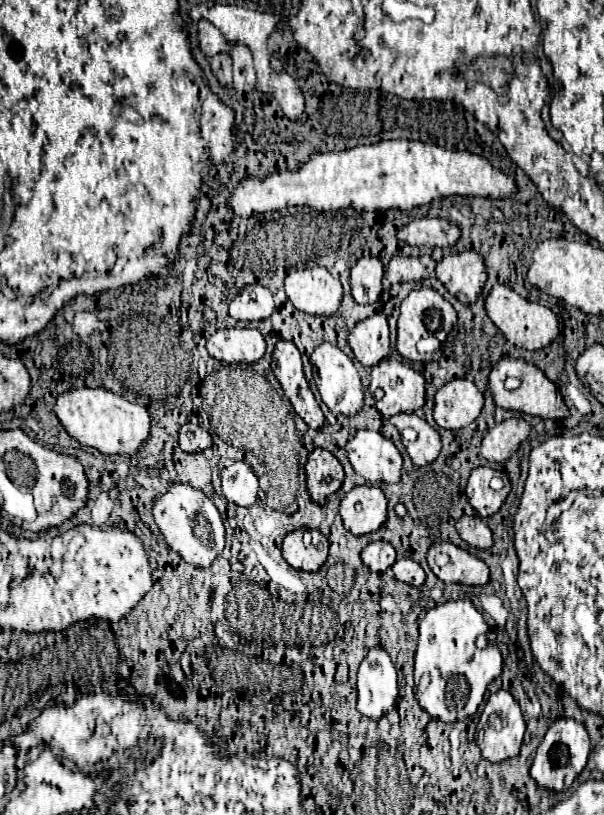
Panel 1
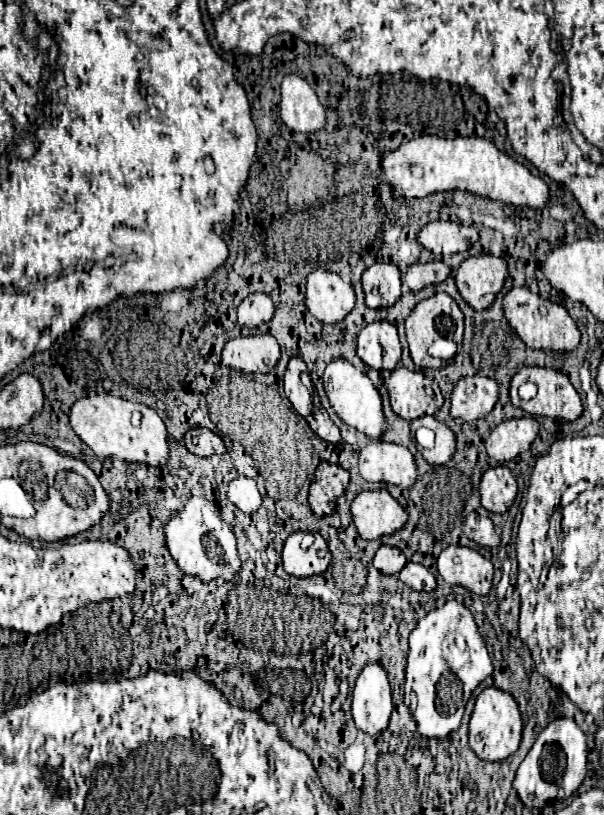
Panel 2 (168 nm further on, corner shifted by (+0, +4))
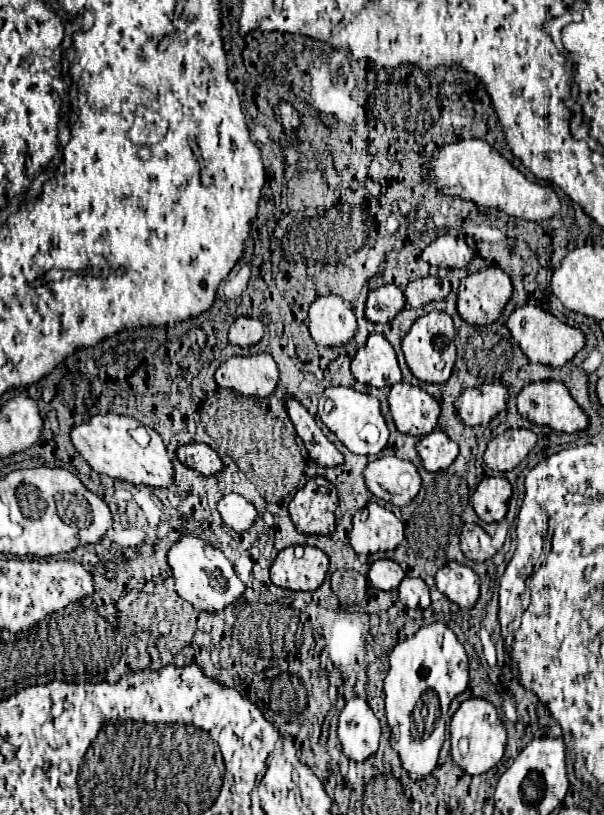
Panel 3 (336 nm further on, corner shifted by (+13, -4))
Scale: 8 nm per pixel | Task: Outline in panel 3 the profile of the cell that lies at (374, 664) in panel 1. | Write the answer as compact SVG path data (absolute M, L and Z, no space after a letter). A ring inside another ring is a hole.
M353 698L339 716L339 742L343 754L353 762L363 762L379 748L381 724L365 698Z

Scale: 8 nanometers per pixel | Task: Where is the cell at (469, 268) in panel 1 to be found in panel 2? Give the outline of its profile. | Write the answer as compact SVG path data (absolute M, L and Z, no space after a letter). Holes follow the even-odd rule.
M492 254L466 258L456 270L454 282L462 298L474 310L486 310L500 292L506 278L506 264Z

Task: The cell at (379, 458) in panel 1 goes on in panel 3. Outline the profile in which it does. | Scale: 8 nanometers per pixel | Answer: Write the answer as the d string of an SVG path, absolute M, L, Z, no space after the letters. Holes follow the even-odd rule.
M377 458L367 464L367 488L381 500L395 506L407 506L421 490L421 476L415 464L401 458Z

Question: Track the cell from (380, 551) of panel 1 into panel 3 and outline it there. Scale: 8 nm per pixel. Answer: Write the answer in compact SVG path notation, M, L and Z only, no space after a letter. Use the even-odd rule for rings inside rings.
M377 560L371 564L369 580L377 590L397 590L403 578L405 578L405 572L393 560Z

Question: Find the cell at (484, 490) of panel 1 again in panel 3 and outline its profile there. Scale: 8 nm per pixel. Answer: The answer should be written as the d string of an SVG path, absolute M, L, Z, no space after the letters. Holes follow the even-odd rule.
M483 478L473 494L473 508L485 522L501 522L507 514L511 484L507 478Z

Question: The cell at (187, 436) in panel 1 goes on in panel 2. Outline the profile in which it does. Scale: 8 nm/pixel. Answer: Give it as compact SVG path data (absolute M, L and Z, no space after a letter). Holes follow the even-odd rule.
M190 428L184 436L184 444L196 456L212 456L226 452L222 438L208 428Z

